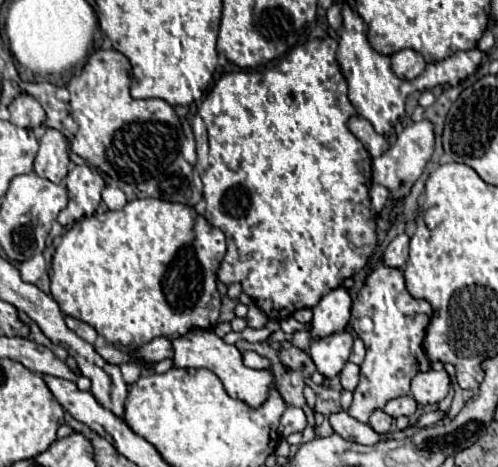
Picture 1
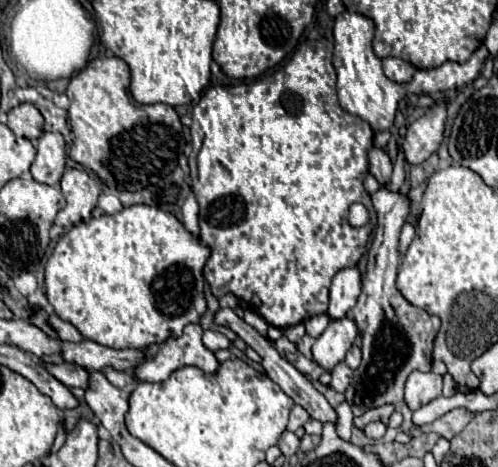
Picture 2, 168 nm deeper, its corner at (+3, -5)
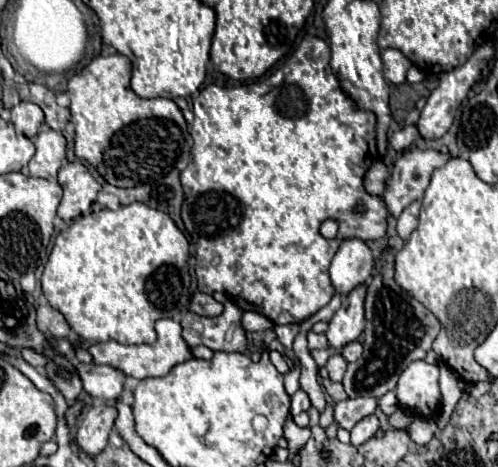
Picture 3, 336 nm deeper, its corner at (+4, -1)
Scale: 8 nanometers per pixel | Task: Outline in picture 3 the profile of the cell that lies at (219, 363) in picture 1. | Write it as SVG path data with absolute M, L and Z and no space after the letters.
M160 319L156 323L156 333L158 333L158 339L150 345L122 345L116 341L106 341L106 343L94 343L88 351L92 353L96 363L110 365L110 367L122 371L126 377L134 377L134 379L164 377L174 365L192 359L192 347L188 347L184 343L180 323L174 319Z

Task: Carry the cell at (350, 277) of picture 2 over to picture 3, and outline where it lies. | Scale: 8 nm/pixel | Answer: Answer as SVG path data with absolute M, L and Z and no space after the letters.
M346 239L330 265L332 287L340 295L348 295L358 285L366 283L372 275L372 251L360 239Z

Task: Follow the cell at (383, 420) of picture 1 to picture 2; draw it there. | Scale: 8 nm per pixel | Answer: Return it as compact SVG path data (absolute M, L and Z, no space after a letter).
M369 423L363 427L363 433L369 437L369 439L381 439L385 435L385 425L383 423Z

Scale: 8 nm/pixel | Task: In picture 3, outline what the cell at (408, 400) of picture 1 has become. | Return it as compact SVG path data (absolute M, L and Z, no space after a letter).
M358 397L358 399L346 399L336 403L334 409L334 419L340 423L344 429L352 429L362 417L368 417L376 411L378 399L374 397Z

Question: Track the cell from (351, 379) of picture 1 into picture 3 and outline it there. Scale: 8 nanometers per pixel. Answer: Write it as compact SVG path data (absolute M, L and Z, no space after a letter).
M336 353L336 355L332 355L330 359L328 359L328 363L326 363L326 369L328 369L328 375L330 375L330 379L332 381L342 381L342 377L344 377L344 371L346 371L346 359L340 355L340 353Z

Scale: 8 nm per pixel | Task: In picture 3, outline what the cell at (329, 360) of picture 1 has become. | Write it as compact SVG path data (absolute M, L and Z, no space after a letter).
M356 287L342 299L340 309L328 323L328 347L342 349L346 343L356 341L364 331L364 287Z

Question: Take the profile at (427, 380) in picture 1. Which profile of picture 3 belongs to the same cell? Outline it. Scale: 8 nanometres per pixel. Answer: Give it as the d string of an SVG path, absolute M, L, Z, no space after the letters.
M412 361L398 379L396 397L400 407L422 417L434 417L440 407L438 367L426 361Z

